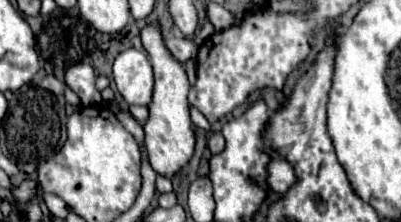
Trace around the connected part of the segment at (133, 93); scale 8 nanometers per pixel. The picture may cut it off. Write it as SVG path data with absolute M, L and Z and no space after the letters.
M136 49L122 51L114 61L114 81L120 95L130 105L150 105L152 101L152 65L148 57Z

